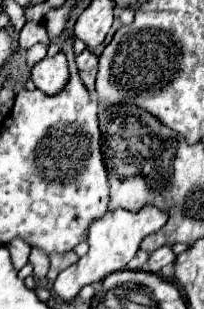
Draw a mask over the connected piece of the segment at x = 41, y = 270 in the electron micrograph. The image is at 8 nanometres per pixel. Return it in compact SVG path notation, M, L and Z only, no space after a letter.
M32 248L28 262L30 262L30 264L32 264L32 268L34 268L32 276L34 276L36 280L44 280L44 278L46 278L46 274L48 274L48 256L46 256L42 250Z

